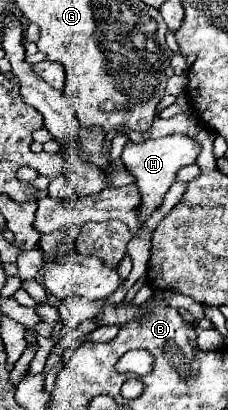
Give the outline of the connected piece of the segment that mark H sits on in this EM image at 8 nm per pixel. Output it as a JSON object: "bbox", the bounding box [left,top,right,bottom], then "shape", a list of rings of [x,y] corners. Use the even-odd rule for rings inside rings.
{"bbox":[121,135,199,223],"shape":[[[167,135],[161,139],[151,139],[145,143],[127,143],[123,153],[121,153],[121,161],[127,169],[127,173],[131,173],[135,177],[135,183],[141,191],[141,207],[137,209],[137,217],[141,219],[141,223],[145,223],[151,213],[161,205],[163,195],[169,191],[169,187],[175,181],[175,175],[181,167],[195,163],[197,155],[199,155],[199,145],[187,137],[187,135]]]}

